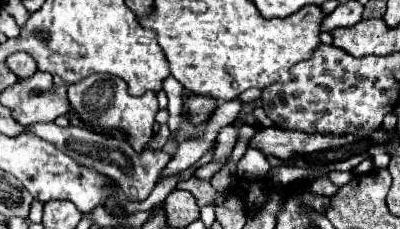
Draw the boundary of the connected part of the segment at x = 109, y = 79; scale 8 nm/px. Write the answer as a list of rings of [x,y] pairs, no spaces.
[[[92,74],[84,78],[82,82],[66,84],[60,80],[54,80],[56,86],[68,88],[68,100],[72,108],[76,108],[76,114],[86,122],[86,126],[94,132],[106,132],[112,128],[120,128],[126,134],[130,134],[130,144],[136,152],[144,150],[154,134],[154,116],[160,110],[156,92],[148,92],[144,96],[132,96],[128,94],[128,84],[112,74]]]

